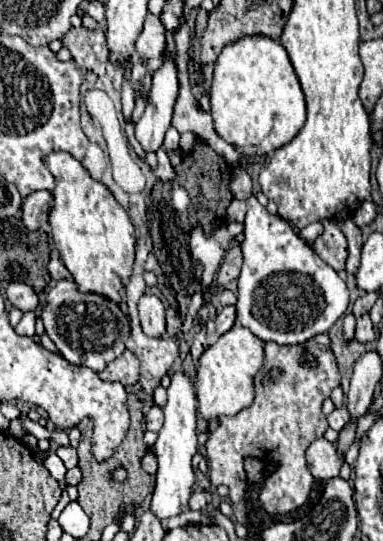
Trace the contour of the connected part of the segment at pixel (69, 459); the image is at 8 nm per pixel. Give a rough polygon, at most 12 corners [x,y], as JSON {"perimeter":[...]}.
{"perimeter":[[56,448],[66,468],[78,466],[74,448]]}

